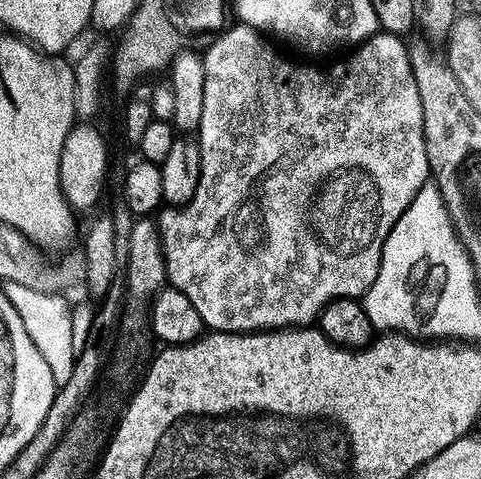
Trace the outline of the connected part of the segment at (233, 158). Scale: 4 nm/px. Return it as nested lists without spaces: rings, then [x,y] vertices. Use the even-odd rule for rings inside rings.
[[[379,31],[374,36],[363,41],[361,45],[351,48],[345,54],[342,65],[334,65],[331,69],[317,69],[314,63],[306,63],[306,109],[262,109],[262,97],[266,97],[266,85],[262,85],[262,77],[254,77],[254,81],[246,81],[246,85],[218,85],[218,73],[210,73],[214,81],[210,81],[210,89],[238,89],[238,93],[230,93],[230,105],[210,105],[210,109],[204,109],[204,115],[200,115],[200,123],[196,130],[198,146],[202,152],[202,162],[200,163],[200,183],[192,195],[192,199],[181,207],[166,207],[157,214],[158,234],[162,237],[162,254],[166,260],[166,280],[173,288],[178,289],[200,311],[200,319],[207,330],[219,333],[248,333],[251,331],[265,331],[267,329],[289,329],[291,327],[310,327],[319,320],[322,309],[330,301],[342,298],[361,298],[372,287],[376,275],[380,271],[380,259],[382,258],[382,248],[400,215],[412,203],[416,191],[421,185],[427,184],[431,176],[428,155],[426,154],[426,144],[424,143],[424,111],[420,103],[420,91],[416,91],[416,79],[412,75],[410,66],[410,51],[403,38],[397,33],[387,33]]]

